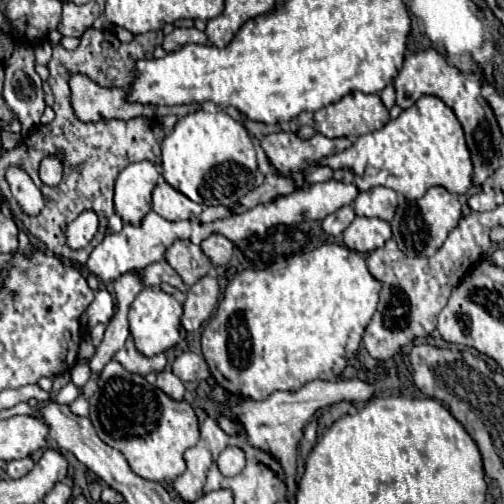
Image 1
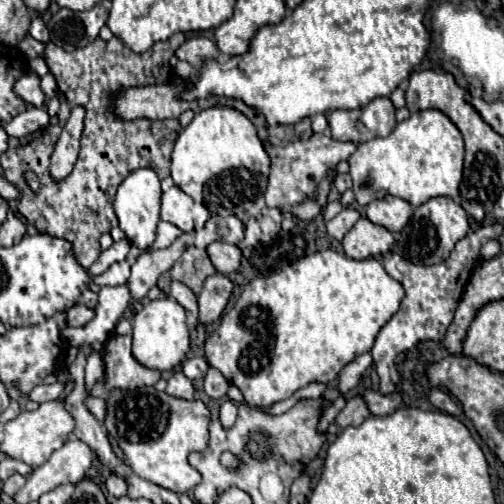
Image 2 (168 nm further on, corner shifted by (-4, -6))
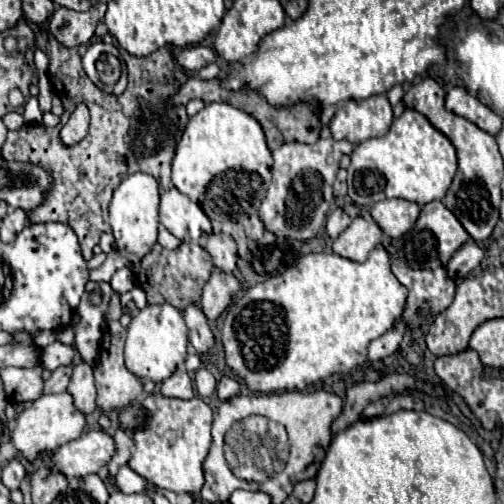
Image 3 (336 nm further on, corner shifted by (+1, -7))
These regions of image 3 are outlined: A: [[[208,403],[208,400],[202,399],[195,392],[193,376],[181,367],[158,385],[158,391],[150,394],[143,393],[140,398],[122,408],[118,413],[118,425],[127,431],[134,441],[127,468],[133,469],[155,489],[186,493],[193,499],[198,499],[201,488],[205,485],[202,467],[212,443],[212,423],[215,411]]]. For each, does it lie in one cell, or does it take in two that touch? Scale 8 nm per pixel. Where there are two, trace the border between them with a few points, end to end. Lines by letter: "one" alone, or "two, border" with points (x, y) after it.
A: two, border (158, 391), (168, 397), (178, 397), (180, 399), (188, 399), (196, 394)

